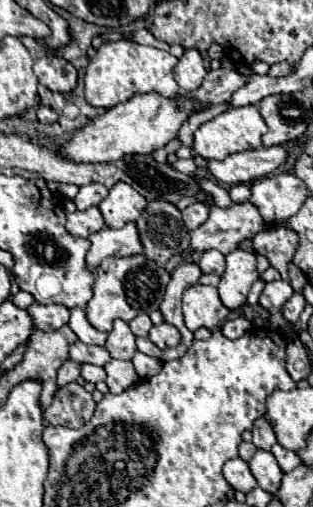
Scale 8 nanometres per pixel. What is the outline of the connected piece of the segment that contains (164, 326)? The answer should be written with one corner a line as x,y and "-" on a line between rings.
161,323
157,327
153,327
149,331
149,339
159,347
159,349
167,349
167,347
177,347
181,343
181,335
177,331
177,327
169,325
169,323

